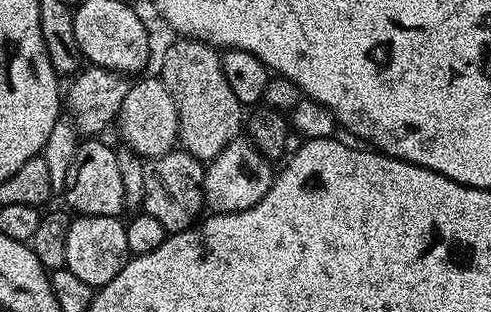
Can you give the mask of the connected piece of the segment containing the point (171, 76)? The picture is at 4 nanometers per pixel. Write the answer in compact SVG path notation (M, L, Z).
M177 38L161 56L159 78L175 100L180 147L196 160L208 162L215 159L236 136L242 135L243 106L231 91L223 70L221 52L214 45L192 38Z

